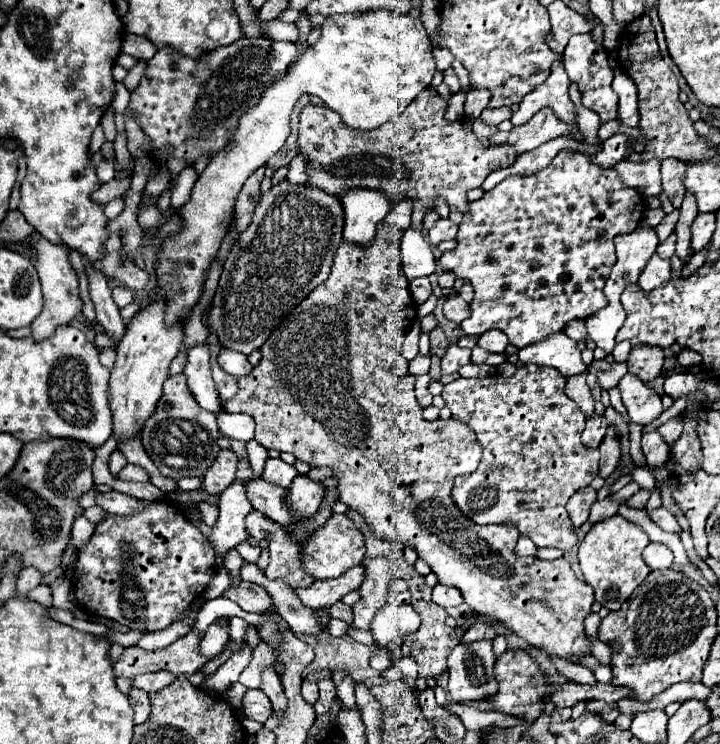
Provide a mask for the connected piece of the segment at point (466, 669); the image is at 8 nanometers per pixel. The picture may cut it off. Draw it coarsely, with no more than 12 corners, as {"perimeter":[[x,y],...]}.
{"perimeter":[[492,640],[460,642],[448,654],[448,694],[486,704],[496,692]]}

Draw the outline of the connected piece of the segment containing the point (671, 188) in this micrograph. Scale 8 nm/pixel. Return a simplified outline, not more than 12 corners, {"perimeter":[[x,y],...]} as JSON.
{"perimeter":[[662,160],[662,188],[674,208],[686,194],[684,162]]}

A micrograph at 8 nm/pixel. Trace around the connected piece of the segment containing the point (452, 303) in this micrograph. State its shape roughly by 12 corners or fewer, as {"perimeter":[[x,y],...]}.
{"perimeter":[[460,296],[446,298],[444,316],[460,324],[470,306]]}

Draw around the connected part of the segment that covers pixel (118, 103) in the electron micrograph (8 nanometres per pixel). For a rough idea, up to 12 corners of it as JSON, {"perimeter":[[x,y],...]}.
{"perimeter":[[116,83],[111,106],[115,109],[117,133],[125,134],[123,112],[130,93],[123,83]]}

